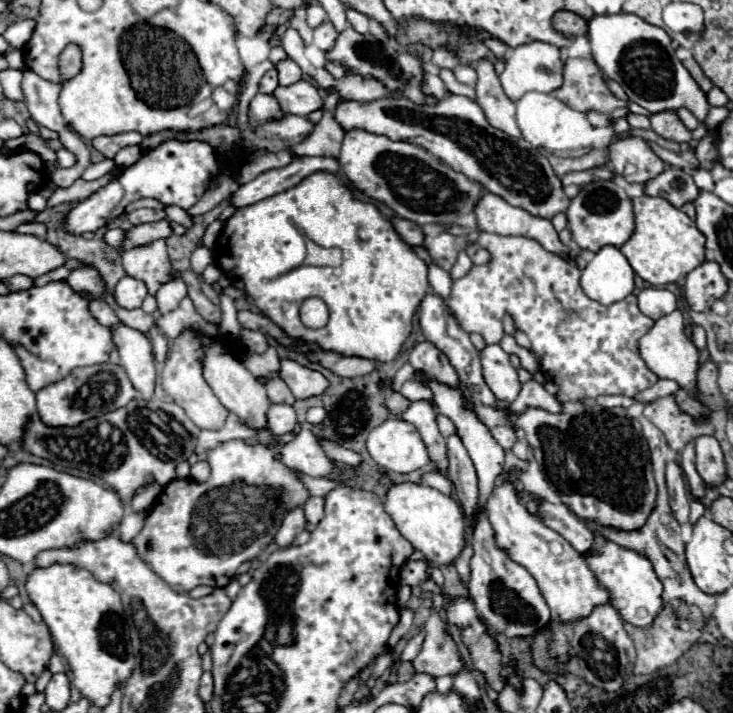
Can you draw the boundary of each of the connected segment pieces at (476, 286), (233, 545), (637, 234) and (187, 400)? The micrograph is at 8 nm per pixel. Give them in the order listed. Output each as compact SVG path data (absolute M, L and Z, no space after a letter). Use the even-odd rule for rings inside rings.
M480 232L478 246L490 252L490 262L484 266L472 266L464 278L454 280L452 294L446 302L466 332L478 332L488 346L498 344L505 335L503 318L510 315L516 330L530 338L530 350L536 354L542 370L560 388L558 398L562 402L580 402L582 398L594 400L602 394L634 396L656 384L656 374L648 370L638 354L638 340L652 328L654 320L638 310L634 294L610 306L602 306L600 302L590 300L582 292L580 268L576 266L576 260L552 254L532 238Z
M228 440L228 442L222 442L222 444L218 444L216 448L212 448L212 450L208 452L208 464L210 464L210 468L212 468L212 474L210 474L210 478L208 478L206 482L196 482L196 480L192 480L192 478L176 478L176 480L172 480L168 486L164 486L164 490L160 492L160 498L156 500L156 504L150 508L150 512L148 512L148 516L146 516L144 528L142 528L140 534L132 540L132 544L134 544L136 552L140 554L140 558L142 558L172 590L176 590L176 592L188 592L188 590L192 590L194 586L200 586L200 584L206 584L206 586L212 586L212 588L224 588L226 582L230 582L230 580L234 578L234 574L236 574L236 570L238 570L240 564L256 560L256 558L262 554L262 550L272 542L272 538L276 536L276 530L280 528L280 522L284 520L284 514L286 514L288 510L294 510L296 506L302 508L304 502L310 498L310 492L308 492L308 488L302 484L300 476L298 476L296 472L288 470L280 460L276 460L274 454L272 454L272 450L266 448L266 446L262 446L262 444L254 444L254 446L252 446L252 444L246 444L244 440ZM146 542L152 542L152 548L150 548L150 550L146 548Z
M640 196L632 200L636 230L630 240L620 248L620 252L628 258L634 272L650 282L652 286L666 286L678 282L690 270L704 262L704 234L696 228L696 224L678 208L674 208L664 198Z
M182 332L174 342L172 348L168 350L168 358L162 370L162 388L164 392L178 404L184 408L184 412L188 414L188 418L198 426L198 428L208 428L208 430L218 430L220 426L224 426L224 420L228 416L228 410L218 402L218 398L214 396L214 392L210 390L210 386L204 382L202 376L202 364L200 364L200 340L194 338L188 332Z

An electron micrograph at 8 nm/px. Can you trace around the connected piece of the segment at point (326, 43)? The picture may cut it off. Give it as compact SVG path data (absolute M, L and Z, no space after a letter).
M324 22L322 26L314 28L314 46L318 46L322 52L332 50L332 42L336 42L336 30L332 22Z

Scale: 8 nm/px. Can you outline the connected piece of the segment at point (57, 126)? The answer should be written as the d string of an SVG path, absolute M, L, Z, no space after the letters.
M24 72L24 82L22 82L22 90L24 90L24 104L28 106L32 118L38 122L38 126L44 126L48 130L54 130L58 134L58 140L62 142L62 146L66 150L70 150L74 156L76 156L76 164L72 168L60 168L52 174L52 182L56 186L62 186L62 188L68 188L74 180L78 180L82 176L82 172L92 164L90 160L90 152L86 148L86 144L80 140L80 136L66 124L66 120L62 118L62 112L60 112L60 106L58 106L58 94L60 94L60 84L52 84L44 78L40 78L38 74L34 72Z

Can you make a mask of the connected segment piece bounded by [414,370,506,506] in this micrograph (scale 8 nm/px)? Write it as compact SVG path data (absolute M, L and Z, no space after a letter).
M420 370L414 372L414 380L424 382L432 390L432 398L434 398L434 404L438 406L438 412L448 416L456 424L460 440L464 442L464 448L468 450L468 454L476 466L478 480L480 480L480 506L484 506L492 495L495 478L504 474L504 456L506 456L504 448L494 440L490 428L484 426L484 422L480 422L480 418L476 418L476 412L470 408L472 404L476 404L476 400L464 390L464 386L440 386L440 382L428 382L428 378L424 378L424 374L420 374Z

